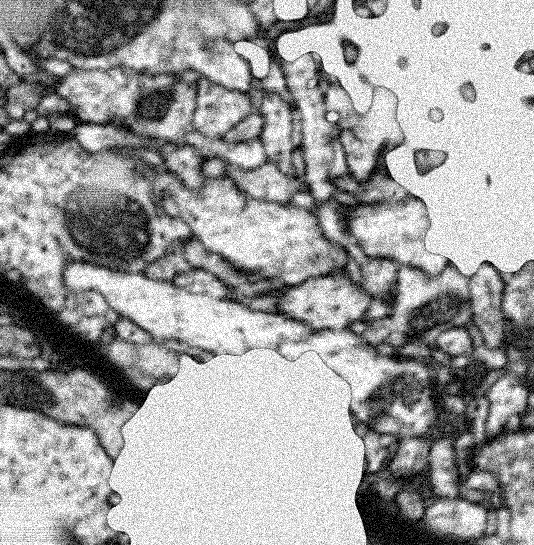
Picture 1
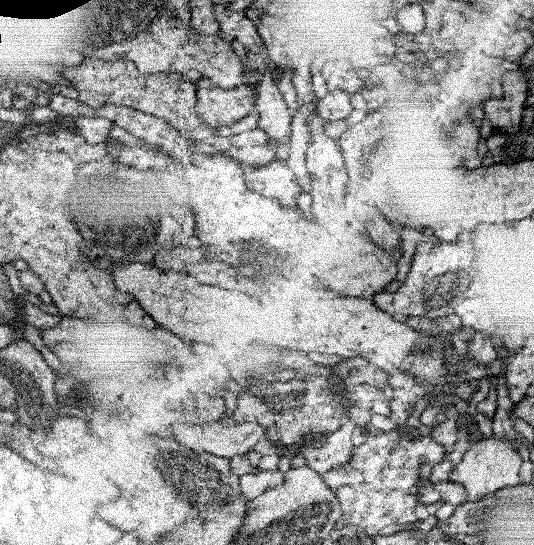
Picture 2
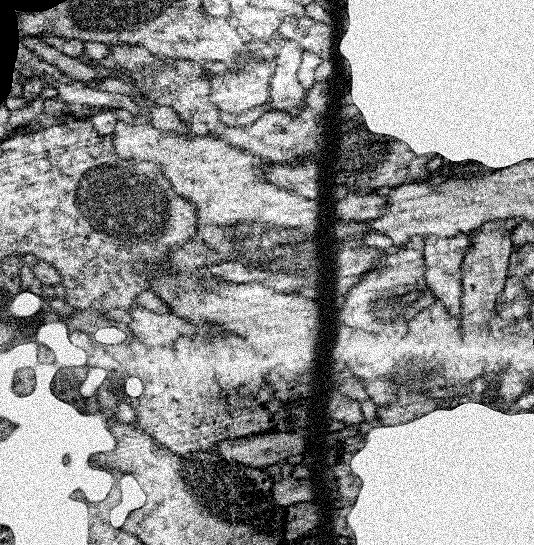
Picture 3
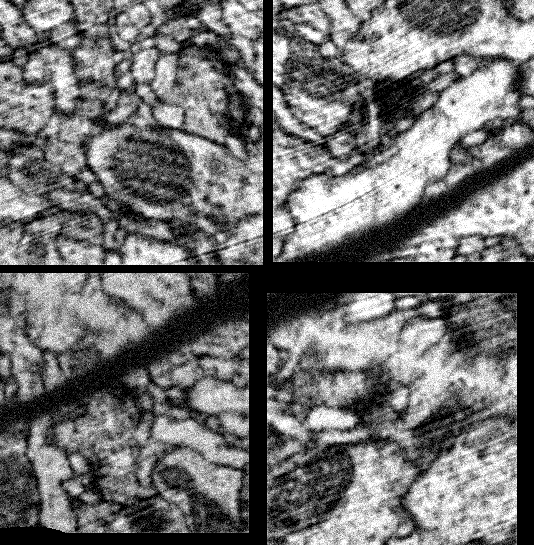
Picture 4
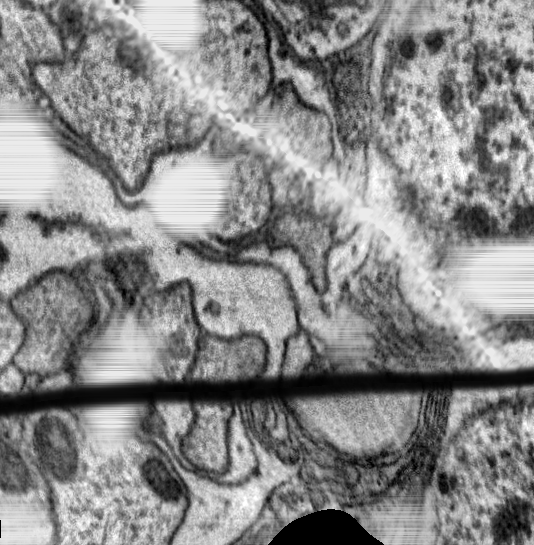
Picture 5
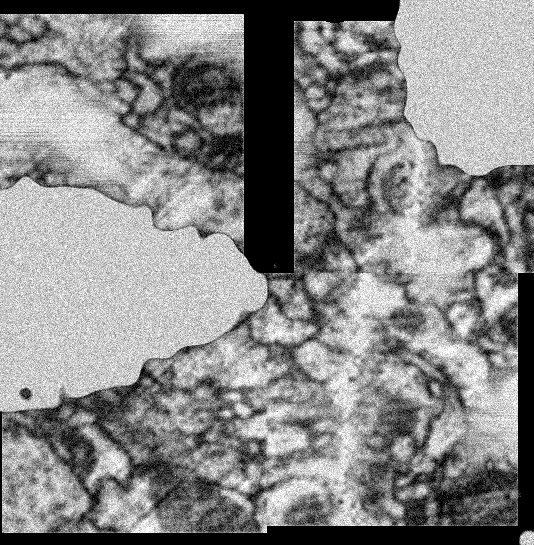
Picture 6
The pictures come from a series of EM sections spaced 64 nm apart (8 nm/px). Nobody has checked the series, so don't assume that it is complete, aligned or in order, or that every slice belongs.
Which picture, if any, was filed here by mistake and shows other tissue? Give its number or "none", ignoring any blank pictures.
5

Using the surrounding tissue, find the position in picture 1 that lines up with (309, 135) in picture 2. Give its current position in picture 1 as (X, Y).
(310, 138)

